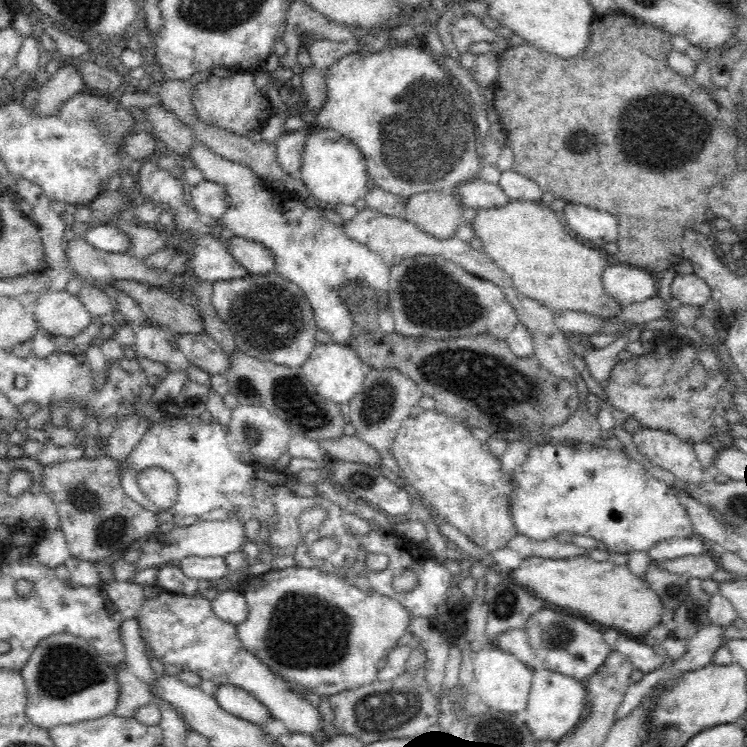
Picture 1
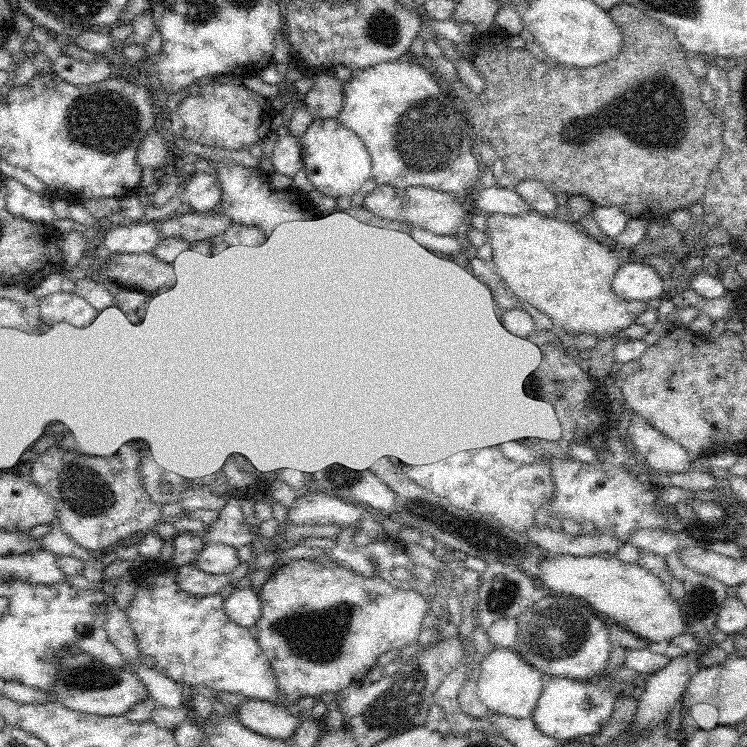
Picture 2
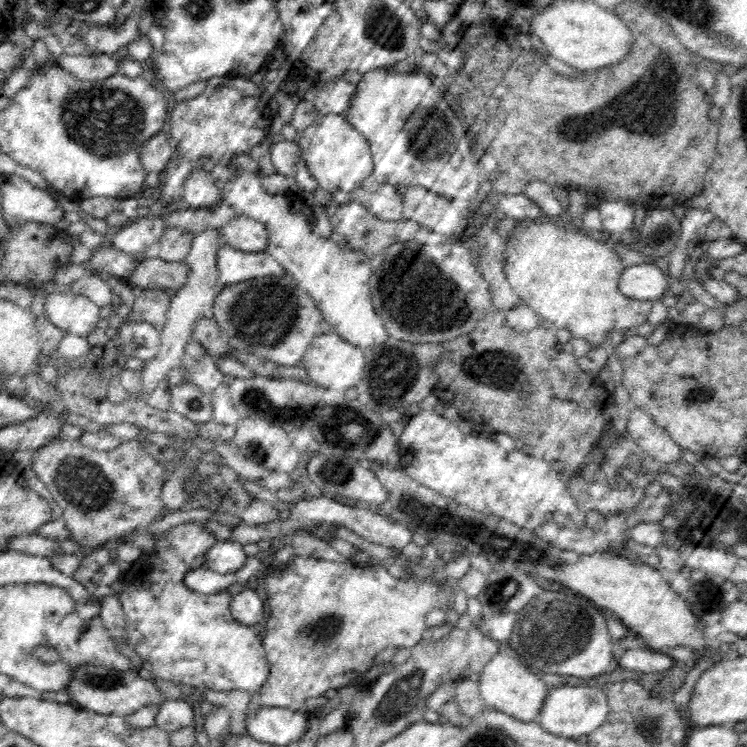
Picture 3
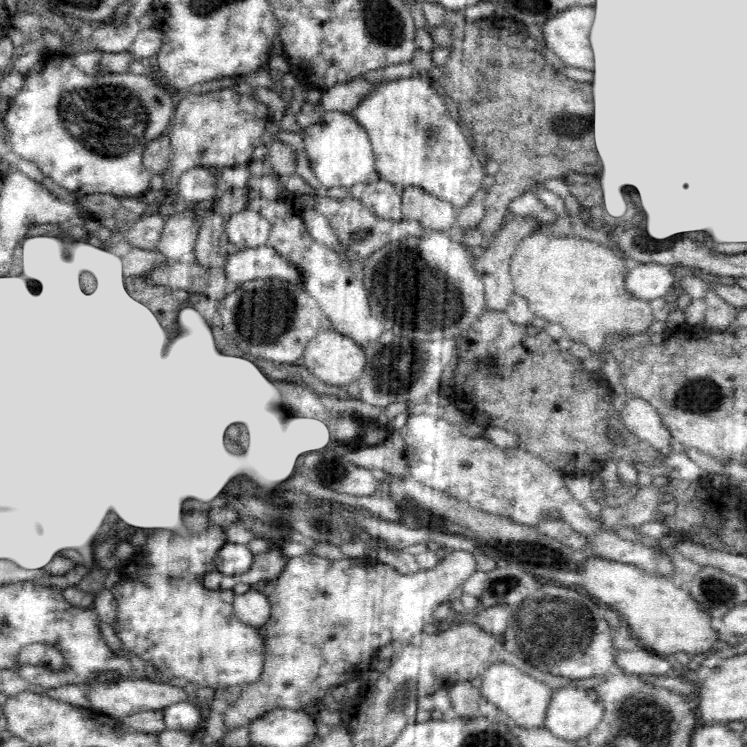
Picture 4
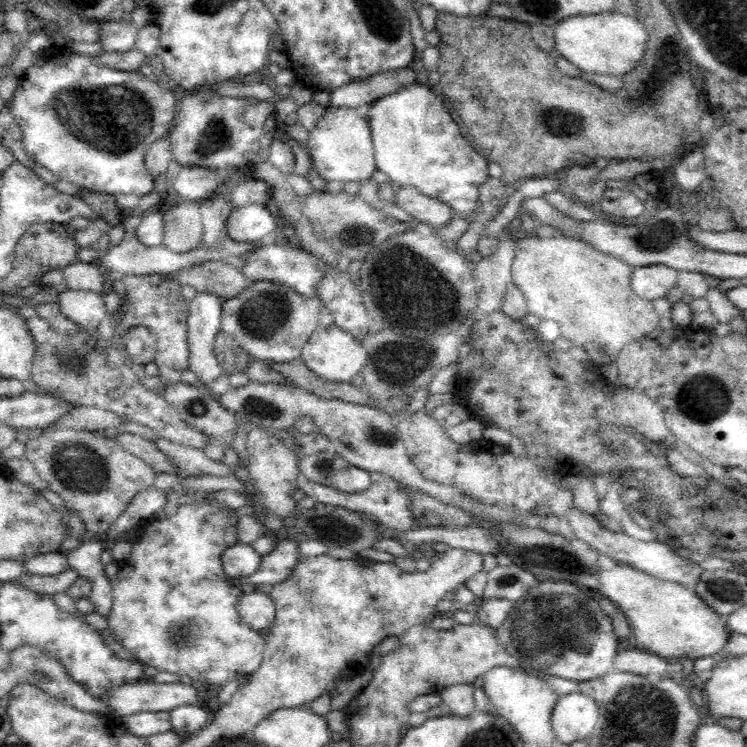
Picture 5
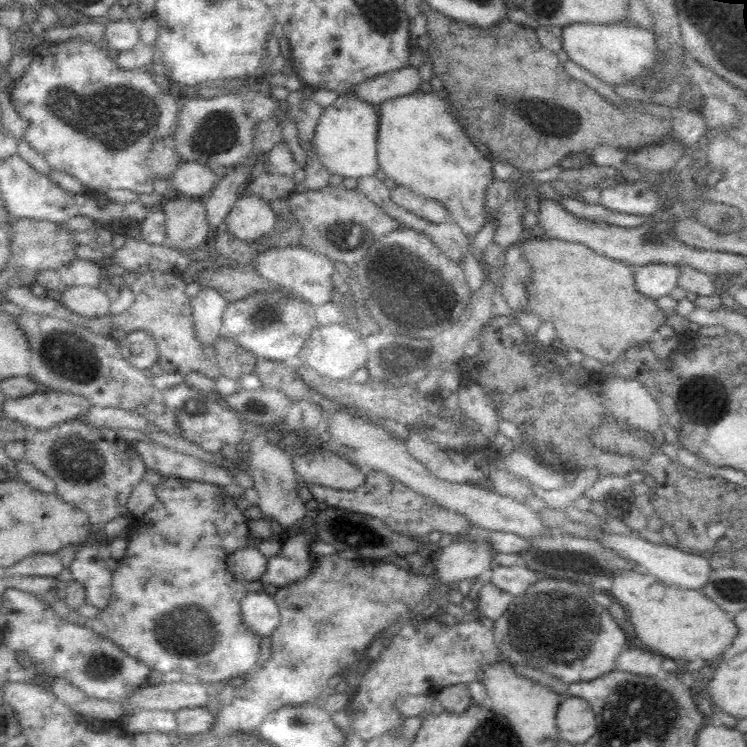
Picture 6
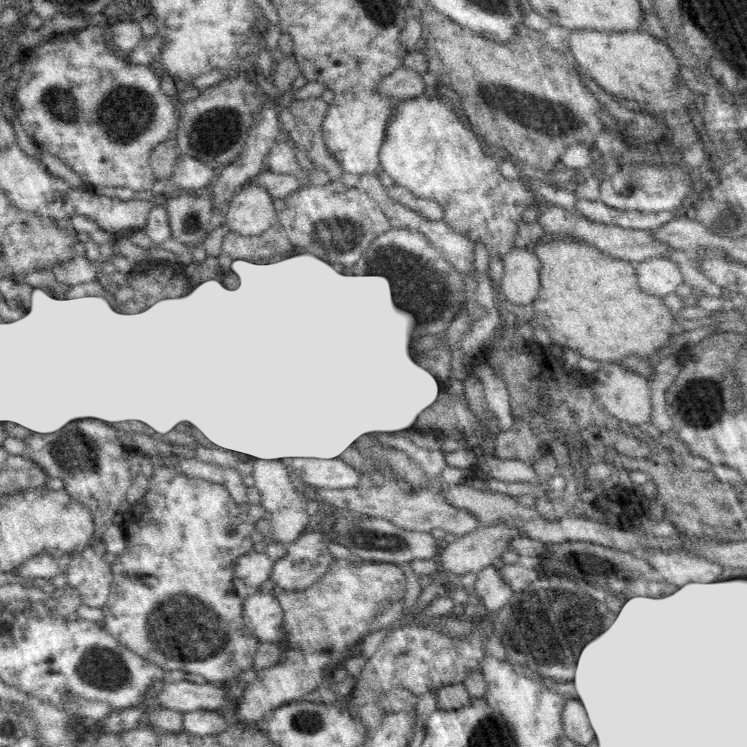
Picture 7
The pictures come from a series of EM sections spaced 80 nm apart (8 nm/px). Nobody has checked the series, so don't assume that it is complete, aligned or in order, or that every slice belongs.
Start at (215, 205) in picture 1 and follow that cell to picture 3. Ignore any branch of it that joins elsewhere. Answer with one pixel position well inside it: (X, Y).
(201, 190)

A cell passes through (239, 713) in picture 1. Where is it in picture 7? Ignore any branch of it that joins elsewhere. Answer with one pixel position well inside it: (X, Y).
(313, 733)

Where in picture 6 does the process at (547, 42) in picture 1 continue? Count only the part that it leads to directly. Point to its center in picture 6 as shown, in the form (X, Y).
(619, 53)

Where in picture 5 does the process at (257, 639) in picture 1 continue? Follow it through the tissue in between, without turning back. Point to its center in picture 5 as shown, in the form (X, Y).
(330, 615)

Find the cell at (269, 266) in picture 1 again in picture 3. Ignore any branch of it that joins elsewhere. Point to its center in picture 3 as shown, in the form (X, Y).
(242, 233)

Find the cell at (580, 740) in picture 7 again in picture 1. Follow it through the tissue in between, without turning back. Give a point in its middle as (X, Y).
(556, 703)

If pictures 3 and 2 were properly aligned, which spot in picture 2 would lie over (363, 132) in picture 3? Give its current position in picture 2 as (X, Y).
(363, 132)

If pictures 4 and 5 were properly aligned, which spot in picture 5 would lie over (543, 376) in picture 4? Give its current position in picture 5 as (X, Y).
(543, 376)

